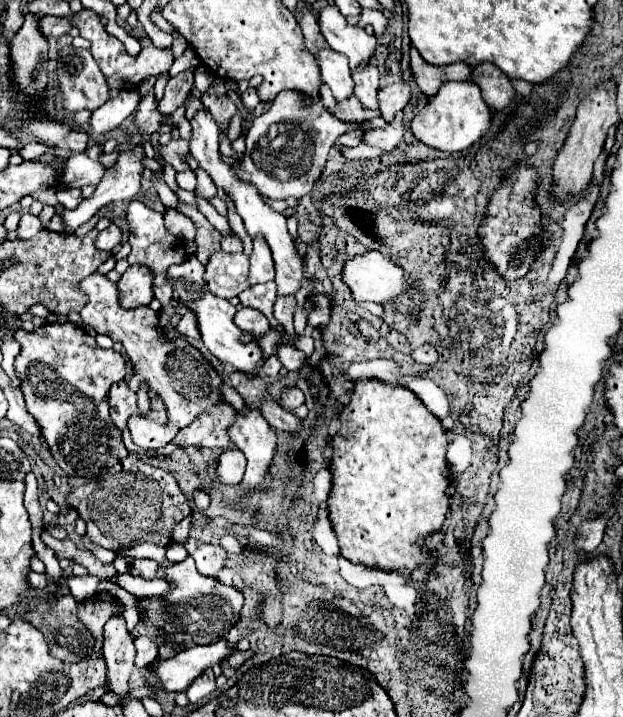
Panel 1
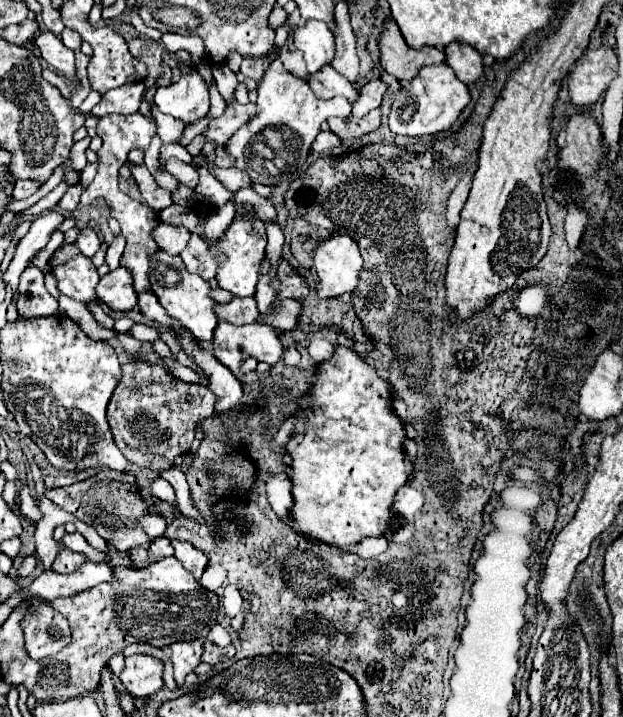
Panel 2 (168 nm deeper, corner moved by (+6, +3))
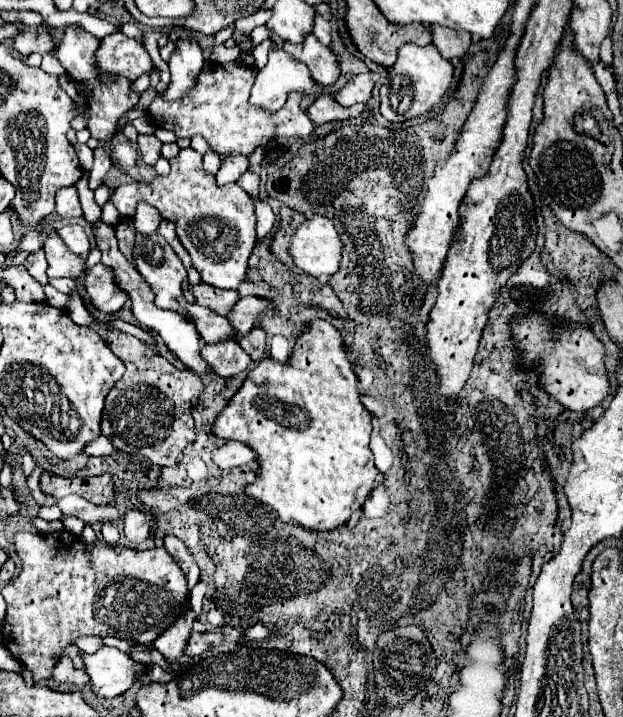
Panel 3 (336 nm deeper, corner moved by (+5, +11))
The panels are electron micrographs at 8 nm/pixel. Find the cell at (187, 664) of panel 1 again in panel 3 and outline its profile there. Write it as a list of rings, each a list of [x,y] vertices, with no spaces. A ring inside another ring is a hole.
[[[102,646],[96,654],[80,654],[80,658],[84,660],[90,690],[100,698],[120,696],[134,684],[136,670],[146,668],[134,662],[126,652],[108,646]]]

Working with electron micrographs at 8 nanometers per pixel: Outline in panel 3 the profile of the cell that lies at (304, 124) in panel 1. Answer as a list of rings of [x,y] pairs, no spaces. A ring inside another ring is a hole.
[[[274,48],[268,52],[266,68],[262,68],[256,76],[250,102],[260,108],[268,108],[270,112],[276,112],[284,106],[286,94],[290,90],[308,92],[312,100],[324,94],[320,86],[312,80],[304,62],[296,60],[282,48]]]

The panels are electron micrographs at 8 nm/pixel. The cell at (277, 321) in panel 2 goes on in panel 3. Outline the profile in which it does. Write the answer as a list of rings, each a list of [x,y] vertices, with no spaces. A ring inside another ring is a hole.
[[[246,296],[246,298],[240,298],[238,304],[226,314],[226,318],[230,320],[230,326],[234,328],[234,336],[232,340],[240,340],[242,336],[246,336],[252,326],[258,322],[256,318],[260,314],[264,314],[268,306],[268,300],[264,298],[258,298],[258,296]]]

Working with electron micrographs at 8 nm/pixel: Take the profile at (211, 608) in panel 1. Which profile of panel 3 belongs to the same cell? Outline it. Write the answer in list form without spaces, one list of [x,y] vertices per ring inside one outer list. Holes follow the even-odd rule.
[[[68,530],[50,534],[30,534],[18,532],[14,536],[14,552],[22,560],[20,572],[2,589],[8,610],[4,618],[4,646],[14,654],[14,658],[32,672],[34,682],[50,680],[56,666],[54,656],[60,654],[78,636],[110,636],[112,630],[106,622],[114,622],[114,636],[130,638],[128,628],[132,628],[132,642],[150,644],[172,624],[176,614],[184,614],[188,606],[186,578],[180,566],[172,562],[164,548],[152,550],[132,550],[122,544],[108,544],[96,540],[90,548],[80,536]]]

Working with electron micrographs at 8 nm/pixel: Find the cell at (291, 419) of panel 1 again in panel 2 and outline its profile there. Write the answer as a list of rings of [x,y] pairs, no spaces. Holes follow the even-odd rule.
[[[219,322],[215,328],[213,350],[215,358],[242,381],[244,375],[241,372],[241,365],[245,358],[253,356],[273,366],[283,358],[285,348],[273,326],[267,324],[233,326],[227,322]]]

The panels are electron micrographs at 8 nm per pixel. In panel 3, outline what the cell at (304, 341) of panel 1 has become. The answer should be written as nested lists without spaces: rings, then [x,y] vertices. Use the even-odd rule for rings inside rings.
[[[234,340],[204,344],[200,348],[200,356],[222,378],[230,378],[252,364],[250,356],[244,350],[240,350],[240,346]]]

